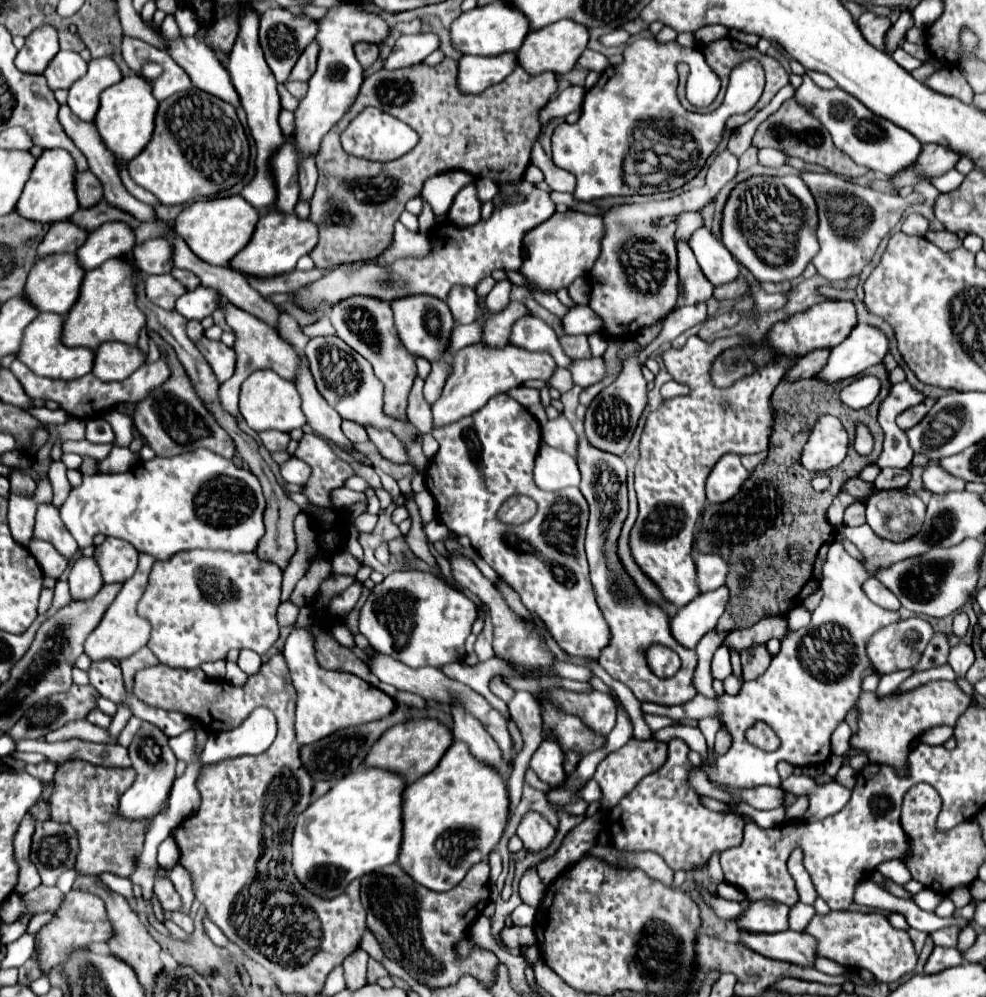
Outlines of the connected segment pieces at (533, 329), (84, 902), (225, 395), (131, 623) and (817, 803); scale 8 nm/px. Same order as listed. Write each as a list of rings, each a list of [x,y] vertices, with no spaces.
[[[536,316],[522,318],[514,324],[510,344],[526,348],[526,350],[534,350],[534,352],[548,352],[548,354],[552,354],[556,364],[562,368],[570,366],[570,362],[572,362],[564,354],[554,330],[544,320],[536,318]]]
[[[70,890],[66,894],[64,904],[60,906],[58,914],[54,920],[50,920],[38,934],[36,940],[40,942],[40,958],[38,964],[44,972],[48,972],[50,968],[60,964],[60,958],[64,954],[68,954],[72,948],[80,948],[80,946],[88,946],[94,942],[108,942],[110,934],[114,930],[110,930],[110,920],[106,918],[106,908],[104,902],[90,894],[90,892],[78,892],[78,890]]]
[[[218,298],[218,308],[224,312],[224,318],[226,318],[226,324],[232,328],[234,336],[236,336],[236,344],[234,344],[234,350],[236,350],[236,356],[238,356],[238,362],[236,362],[236,372],[230,380],[226,380],[224,384],[220,384],[218,388],[218,398],[222,402],[222,406],[226,406],[226,410],[230,410],[230,414],[236,418],[238,416],[238,390],[240,390],[240,384],[258,368],[270,368],[274,372],[278,372],[282,378],[286,380],[292,380],[294,374],[296,374],[296,366],[298,366],[298,354],[294,354],[294,348],[290,344],[286,344],[274,328],[262,324],[258,318],[254,318],[252,314],[240,310],[238,306],[234,306],[232,302],[226,302],[226,298]]]
[[[138,554],[138,570],[134,572],[134,576],[130,580],[126,580],[122,584],[122,590],[118,592],[118,596],[114,598],[114,602],[110,604],[110,608],[106,610],[102,622],[98,624],[98,628],[88,636],[84,648],[86,648],[86,654],[92,662],[100,662],[100,660],[108,660],[108,658],[114,658],[114,660],[124,660],[128,656],[132,656],[134,652],[138,652],[142,646],[148,644],[148,638],[150,638],[150,624],[140,618],[136,614],[136,602],[140,600],[146,584],[148,584],[148,574],[152,570],[152,564],[154,564],[154,556],[150,554]]]
[[[804,774],[802,776],[790,776],[782,782],[786,782],[784,788],[788,792],[808,796],[810,808],[804,814],[804,820],[822,820],[826,816],[840,812],[852,794],[850,788],[844,788],[834,780],[826,782],[826,784],[818,784],[814,778],[808,778]]]

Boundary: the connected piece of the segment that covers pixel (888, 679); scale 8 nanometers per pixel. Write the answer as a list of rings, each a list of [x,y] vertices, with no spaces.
[[[900,670],[900,672],[896,672],[896,674],[884,674],[882,676],[882,680],[880,680],[880,684],[878,684],[878,694],[882,696],[882,694],[890,694],[892,690],[896,690],[906,678],[910,678],[914,674],[914,670]]]

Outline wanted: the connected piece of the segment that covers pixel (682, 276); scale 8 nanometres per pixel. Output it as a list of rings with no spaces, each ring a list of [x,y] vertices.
[[[686,242],[677,243],[677,257],[680,294],[678,294],[676,308],[706,302],[712,296],[714,286],[710,286],[710,282],[702,274],[700,266],[698,266],[698,262],[694,258],[694,252],[690,250],[690,246]]]

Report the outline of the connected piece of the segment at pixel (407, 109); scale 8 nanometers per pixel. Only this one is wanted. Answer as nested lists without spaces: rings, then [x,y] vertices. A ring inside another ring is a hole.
[[[444,58],[438,66],[414,64],[402,70],[378,70],[362,82],[362,88],[356,96],[354,106],[344,114],[344,118],[322,138],[320,150],[316,154],[316,166],[320,172],[318,186],[314,198],[310,200],[310,220],[318,226],[318,244],[310,252],[316,268],[328,268],[332,264],[350,264],[364,258],[378,256],[386,246],[390,246],[394,238],[394,224],[398,216],[404,212],[404,206],[410,198],[422,194],[424,182],[444,170],[466,170],[474,178],[490,178],[498,186],[516,184],[524,180],[524,172],[530,164],[530,152],[534,142],[542,132],[540,110],[548,104],[548,100],[556,94],[558,82],[552,72],[544,72],[538,76],[526,74],[520,66],[502,80],[500,84],[488,88],[484,94],[460,94],[456,88],[456,60]],[[366,106],[376,106],[398,120],[414,126],[420,140],[414,150],[392,160],[392,162],[370,162],[356,156],[346,154],[340,148],[340,134],[348,126],[348,122]]]

